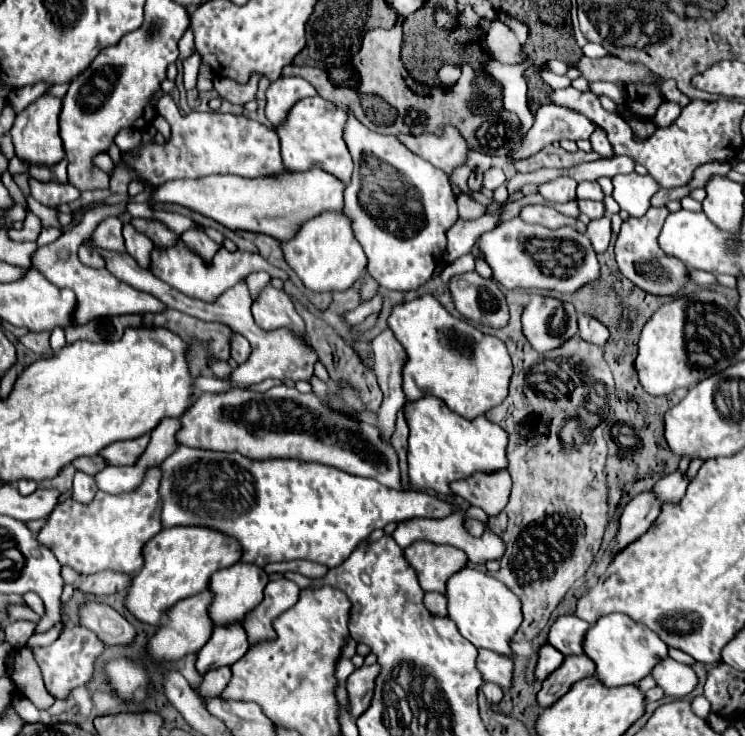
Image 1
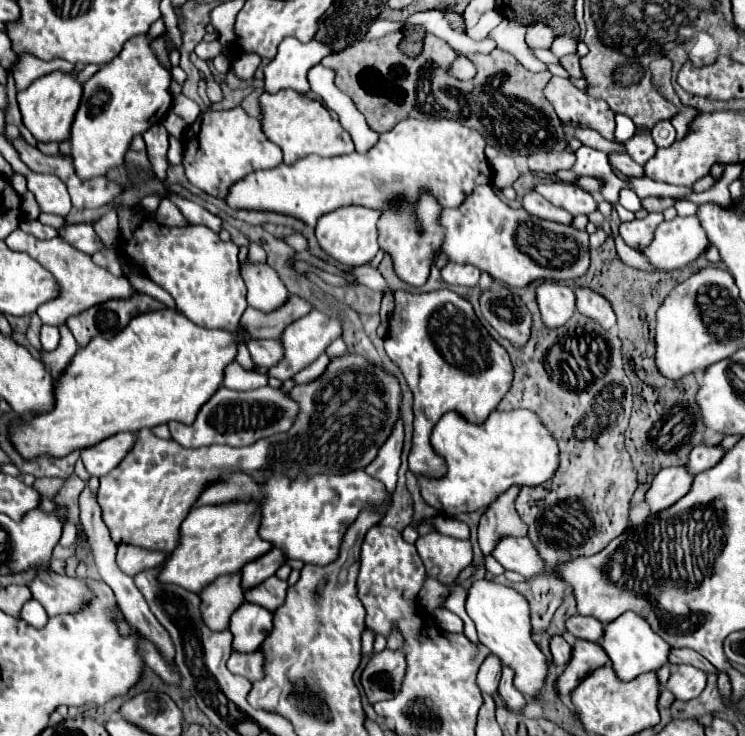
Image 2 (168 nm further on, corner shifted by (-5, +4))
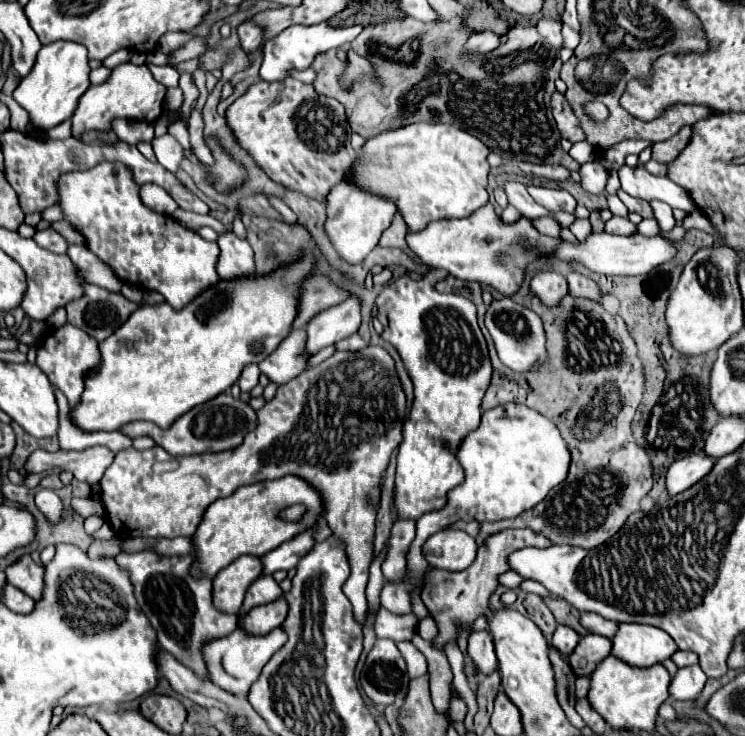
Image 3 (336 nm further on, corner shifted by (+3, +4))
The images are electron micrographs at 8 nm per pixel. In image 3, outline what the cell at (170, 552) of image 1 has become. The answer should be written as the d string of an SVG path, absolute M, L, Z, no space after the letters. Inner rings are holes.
M286 475L276 481L264 481L246 485L244 489L234 491L230 497L216 499L204 513L196 533L192 535L192 565L188 569L192 579L214 579L216 573L228 567L234 559L242 555L262 557L268 551L276 549L280 543L292 539L300 533L300 527L292 527L292 523L284 523L276 519L276 511L280 507L288 507L288 503L308 503L308 507L316 507L322 513L322 503L318 493L300 477Z

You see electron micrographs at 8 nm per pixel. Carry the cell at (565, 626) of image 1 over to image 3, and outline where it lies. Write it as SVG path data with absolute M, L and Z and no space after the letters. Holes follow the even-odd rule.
M582 613L580 615L580 625L588 631L588 633L596 633L596 635L602 635L602 637L612 637L616 633L616 627L618 623L612 623L596 613Z

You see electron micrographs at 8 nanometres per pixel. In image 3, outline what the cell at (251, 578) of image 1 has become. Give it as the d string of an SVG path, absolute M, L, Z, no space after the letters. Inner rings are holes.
M300 533L288 541L284 541L280 547L276 547L274 551L266 553L260 561L262 561L262 575L272 575L278 569L292 569L296 567L296 563L300 561L300 557L304 553L308 553L312 549L312 539L308 539L308 535Z

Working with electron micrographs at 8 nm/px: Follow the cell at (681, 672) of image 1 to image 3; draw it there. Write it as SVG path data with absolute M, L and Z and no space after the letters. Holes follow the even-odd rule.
M698 665L682 667L670 683L670 697L676 701L692 701L700 695L706 679L708 677Z

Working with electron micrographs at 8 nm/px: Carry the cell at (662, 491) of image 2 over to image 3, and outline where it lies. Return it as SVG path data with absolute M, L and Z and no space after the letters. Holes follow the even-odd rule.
M704 453L686 455L684 459L674 461L666 471L666 491L668 495L678 495L698 483L714 465L714 459L708 459Z

